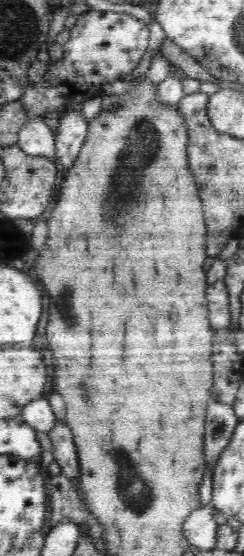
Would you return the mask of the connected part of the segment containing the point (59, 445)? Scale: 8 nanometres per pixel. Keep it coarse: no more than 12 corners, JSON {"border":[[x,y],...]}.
{"border":[[56,420],[47,434],[53,460],[74,483],[85,508],[79,491],[79,462],[71,429]]}

